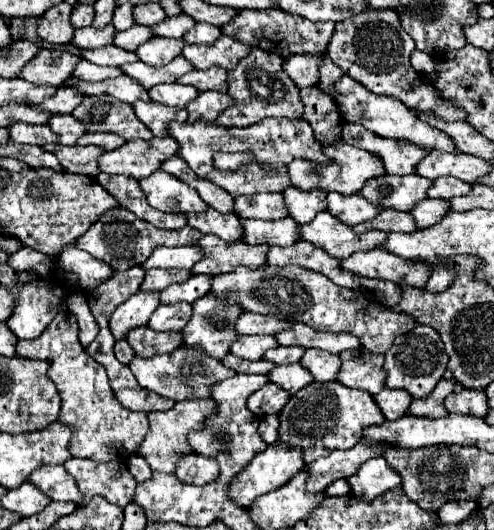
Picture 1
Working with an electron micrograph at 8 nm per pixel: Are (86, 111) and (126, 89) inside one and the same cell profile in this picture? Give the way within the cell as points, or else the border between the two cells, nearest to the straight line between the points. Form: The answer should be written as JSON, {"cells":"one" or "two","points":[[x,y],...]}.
{"cells":"two","points":[[84,95],[109,95],[113,96],[114,99],[120,100],[121,102],[126,102],[127,104],[133,105]]}

